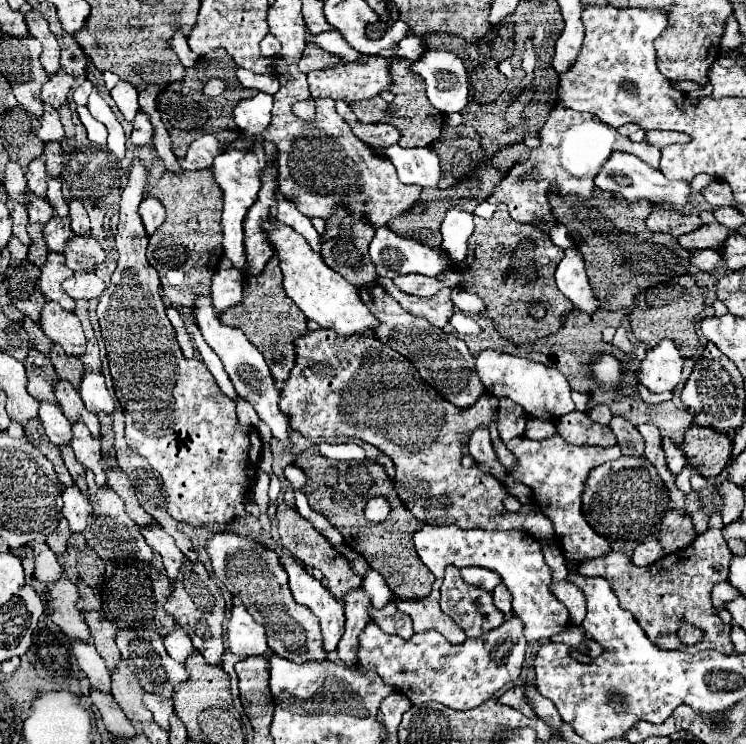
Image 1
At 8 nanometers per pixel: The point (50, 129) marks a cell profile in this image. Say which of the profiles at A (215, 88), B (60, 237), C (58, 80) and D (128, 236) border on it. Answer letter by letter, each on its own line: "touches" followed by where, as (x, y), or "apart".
A: apart
B: apart
C: touches (51, 106)
D: apart

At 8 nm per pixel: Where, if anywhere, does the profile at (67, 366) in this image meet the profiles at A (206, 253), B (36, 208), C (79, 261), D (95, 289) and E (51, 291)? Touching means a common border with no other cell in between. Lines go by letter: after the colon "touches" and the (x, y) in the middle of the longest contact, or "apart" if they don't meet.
A: apart
B: apart
C: apart
D: apart
E: apart

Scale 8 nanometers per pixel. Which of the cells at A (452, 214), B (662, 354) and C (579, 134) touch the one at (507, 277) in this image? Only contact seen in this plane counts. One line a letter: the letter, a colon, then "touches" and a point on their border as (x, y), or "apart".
A: touches (467, 243)
B: apart
C: touches (521, 222)

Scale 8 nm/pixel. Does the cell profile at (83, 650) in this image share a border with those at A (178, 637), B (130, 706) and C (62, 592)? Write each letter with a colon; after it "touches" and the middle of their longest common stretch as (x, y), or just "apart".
A: apart
B: touches (111, 682)
C: touches (81, 641)

